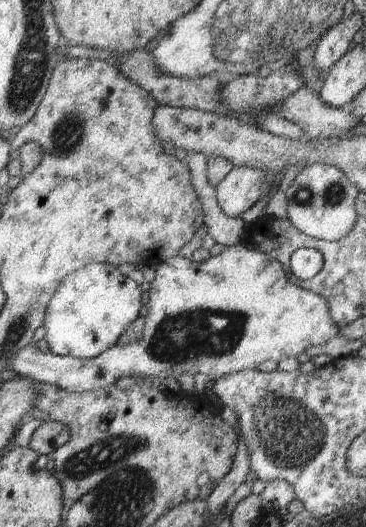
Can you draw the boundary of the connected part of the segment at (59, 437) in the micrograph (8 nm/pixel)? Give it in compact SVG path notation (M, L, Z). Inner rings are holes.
M53 419L43 423L33 432L29 448L40 455L51 456L55 450L63 446L70 439L67 426Z

